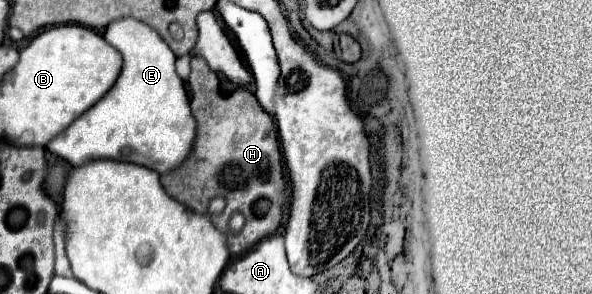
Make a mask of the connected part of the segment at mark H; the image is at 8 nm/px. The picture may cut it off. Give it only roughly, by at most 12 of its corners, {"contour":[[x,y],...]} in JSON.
{"contour":[[191,59],[191,155],[167,195],[227,235],[233,257],[273,235],[289,203],[273,117],[249,89],[225,97]]}

